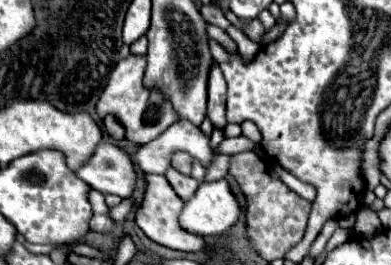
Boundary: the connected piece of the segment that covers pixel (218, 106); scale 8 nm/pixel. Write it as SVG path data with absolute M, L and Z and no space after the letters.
M218 62L210 66L208 74L208 118L214 126L224 128L226 126L226 80L222 76L222 70Z

